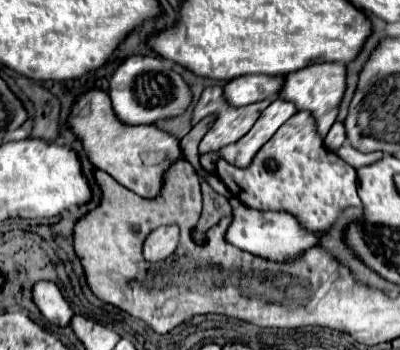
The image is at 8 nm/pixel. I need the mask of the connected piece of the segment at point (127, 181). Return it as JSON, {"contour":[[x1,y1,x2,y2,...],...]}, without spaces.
{"contour":[[89,91,81,95,71,113,71,129,77,139,83,143,83,149,91,163,115,177,121,185,135,191,141,197,157,197,163,187,165,171,173,165,173,161,183,157,179,139,167,131,161,131,155,125,127,125,113,115,113,107,109,103,109,95,103,91]]}

